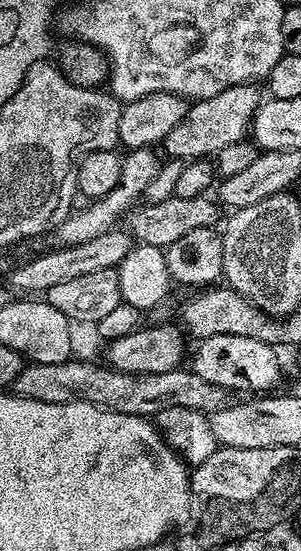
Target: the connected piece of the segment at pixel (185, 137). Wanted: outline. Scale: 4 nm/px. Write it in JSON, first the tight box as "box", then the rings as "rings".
{"box":[161,83,261,163],"rings":[[[252,83],[249,85],[234,85],[221,95],[206,97],[204,101],[194,102],[188,108],[185,119],[169,131],[169,135],[161,143],[161,149],[168,158],[184,163],[192,159],[211,159],[216,153],[221,152],[229,143],[237,143],[248,136],[255,112],[259,110],[261,96],[260,86]]]}

